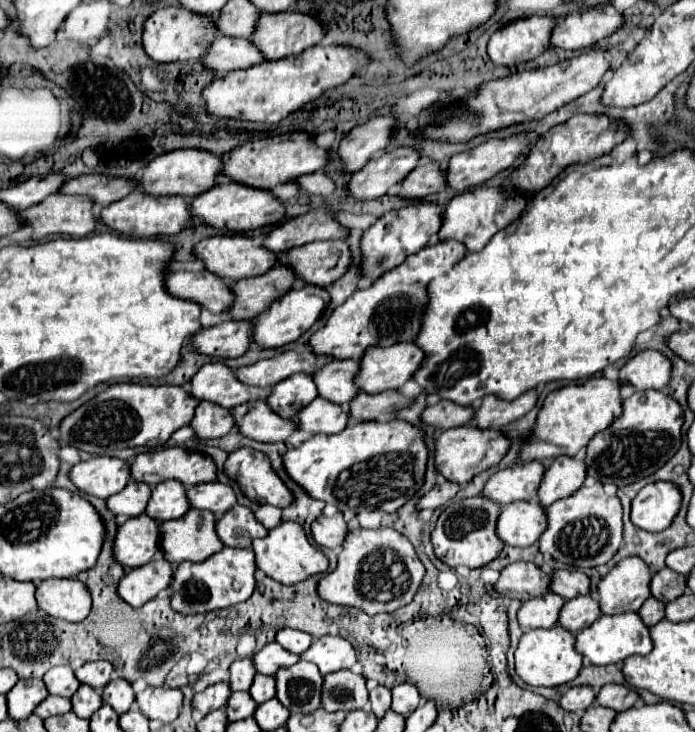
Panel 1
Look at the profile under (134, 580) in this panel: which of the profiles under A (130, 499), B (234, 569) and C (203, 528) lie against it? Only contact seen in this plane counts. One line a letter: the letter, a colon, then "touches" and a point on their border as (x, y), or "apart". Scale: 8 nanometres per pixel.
A: apart
B: touches (171, 577)
C: touches (165, 559)

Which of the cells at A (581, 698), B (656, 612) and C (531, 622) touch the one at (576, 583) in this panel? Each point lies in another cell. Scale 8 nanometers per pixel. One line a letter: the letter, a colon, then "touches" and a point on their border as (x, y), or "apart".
A: apart
B: apart
C: touches (557, 594)

